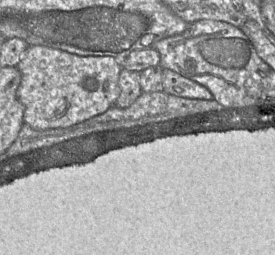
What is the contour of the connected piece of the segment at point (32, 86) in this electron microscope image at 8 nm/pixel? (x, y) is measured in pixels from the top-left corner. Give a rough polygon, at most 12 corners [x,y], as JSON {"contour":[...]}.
{"contour":[[29,45],[23,122],[70,127],[114,106],[111,56]]}

